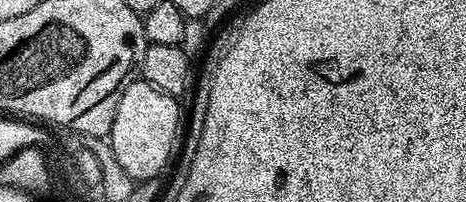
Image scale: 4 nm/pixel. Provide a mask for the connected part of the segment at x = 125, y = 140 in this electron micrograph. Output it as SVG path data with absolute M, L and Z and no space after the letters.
M139 78L126 86L114 114L110 143L118 166L122 166L134 182L157 179L161 175L159 172L171 162L176 135L180 132L180 103L177 97Z

